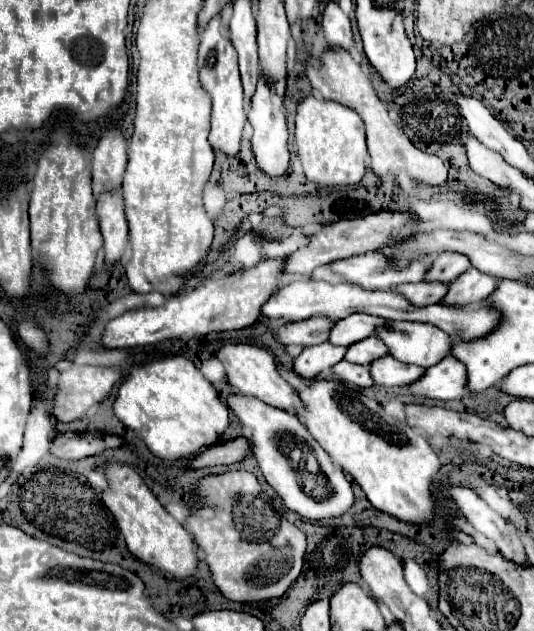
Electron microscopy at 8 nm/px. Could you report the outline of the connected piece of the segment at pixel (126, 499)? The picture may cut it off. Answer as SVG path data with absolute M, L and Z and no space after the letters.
M106 463L104 473L108 479L108 487L102 491L102 503L114 515L116 525L124 535L130 553L140 561L154 565L156 569L172 573L178 579L190 577L198 567L198 555L194 551L196 543L190 537L190 533L164 511L164 507L146 487L144 479L132 467Z

